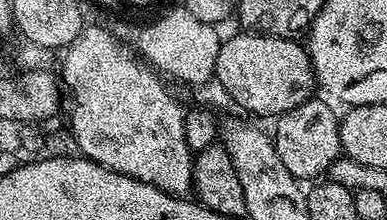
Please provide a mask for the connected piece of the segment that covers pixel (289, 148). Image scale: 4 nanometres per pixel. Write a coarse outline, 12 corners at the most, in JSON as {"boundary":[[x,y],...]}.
{"boundary":[[311,99],[277,118],[273,142],[302,183],[343,156],[339,114]]}

